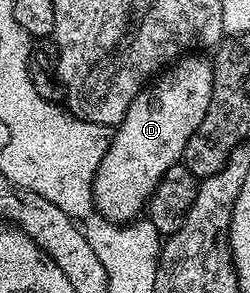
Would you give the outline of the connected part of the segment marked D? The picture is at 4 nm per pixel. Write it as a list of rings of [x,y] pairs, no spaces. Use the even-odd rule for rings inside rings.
[[[185,55],[167,66],[155,80],[144,86],[134,103],[130,103],[122,123],[115,126],[106,155],[92,180],[92,201],[96,205],[96,212],[108,221],[127,223],[137,220],[145,212],[154,187],[158,187],[169,167],[183,158],[190,135],[194,135],[194,131],[198,131],[198,123],[206,119],[214,91],[214,71],[212,61],[204,57],[207,56]]]

